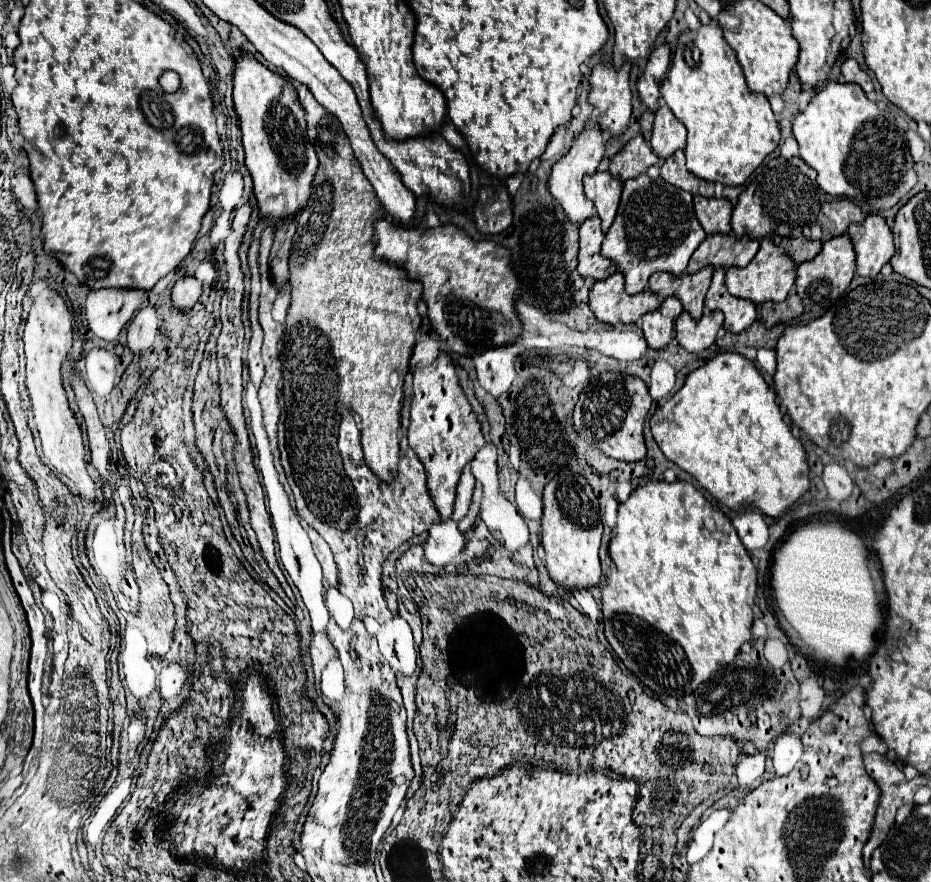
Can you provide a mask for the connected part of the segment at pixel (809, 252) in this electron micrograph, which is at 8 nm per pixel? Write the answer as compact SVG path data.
M795 238L795 240L781 240L779 246L785 248L787 256L793 258L795 264L803 264L813 260L821 252L821 242L819 240L807 240L807 238Z

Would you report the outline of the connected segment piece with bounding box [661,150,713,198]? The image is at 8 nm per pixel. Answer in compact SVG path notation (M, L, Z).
M677 150L675 154L671 154L665 164L661 166L661 178L673 186L679 186L681 190L687 190L691 194L701 194L711 198L713 196L713 182L701 180L695 174L691 174L685 168L685 154L683 150Z

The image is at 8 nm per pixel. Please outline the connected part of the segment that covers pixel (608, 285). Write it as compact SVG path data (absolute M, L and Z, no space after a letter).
M615 272L593 284L589 292L589 306L597 320L605 324L635 324L643 314L657 310L661 302L649 290L633 296L627 294L623 288L623 274Z

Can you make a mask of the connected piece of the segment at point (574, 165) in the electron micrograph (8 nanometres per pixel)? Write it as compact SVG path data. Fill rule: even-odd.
M585 128L581 132L581 136L577 136L577 140L573 142L571 150L553 166L553 172L549 178L549 192L563 208L565 216L575 224L585 222L587 218L591 218L595 214L595 206L591 204L591 200L587 200L587 196L583 192L583 176L593 174L597 170L603 154L605 154L605 140L603 140L603 134L599 132L599 128Z

